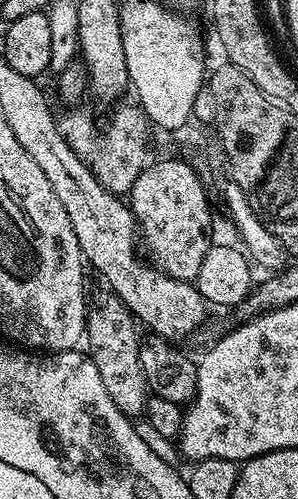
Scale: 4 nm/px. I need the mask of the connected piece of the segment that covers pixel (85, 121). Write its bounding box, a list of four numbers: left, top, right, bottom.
[59,104,153,196]

